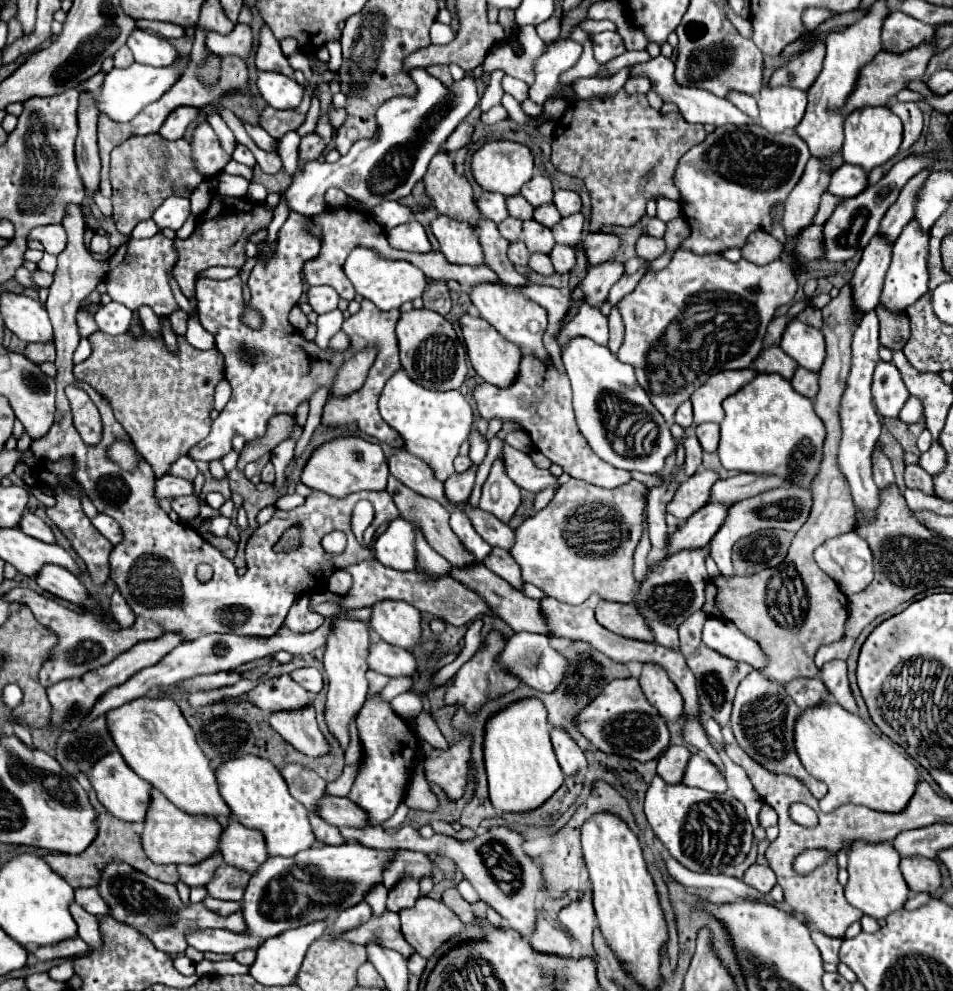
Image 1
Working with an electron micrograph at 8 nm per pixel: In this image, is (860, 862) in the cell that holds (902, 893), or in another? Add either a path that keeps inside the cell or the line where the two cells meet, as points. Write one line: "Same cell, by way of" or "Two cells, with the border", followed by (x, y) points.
Same cell, by way of (877, 880)

